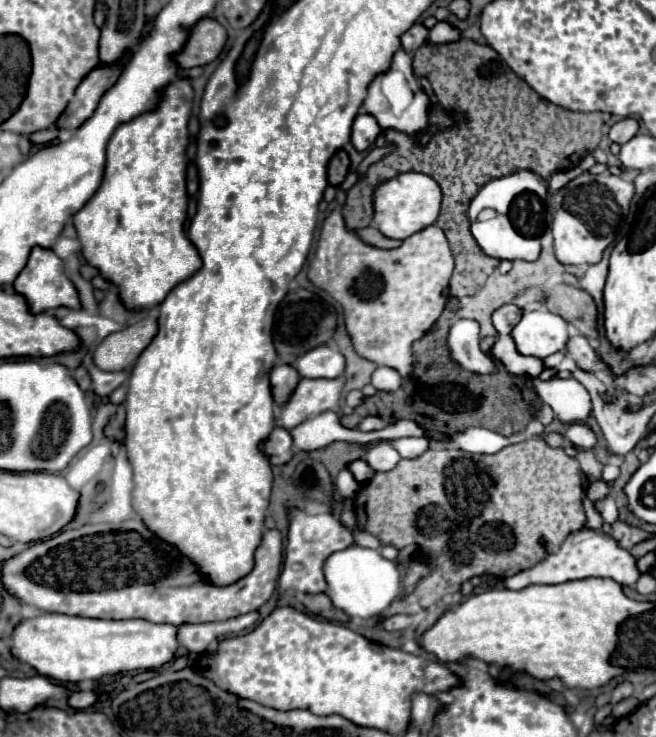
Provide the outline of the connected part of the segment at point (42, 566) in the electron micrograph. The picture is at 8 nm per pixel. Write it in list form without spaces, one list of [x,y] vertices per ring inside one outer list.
[[[139,518],[121,524],[85,524],[81,528],[65,528],[59,534],[35,542],[19,556],[11,558],[3,568],[5,588],[17,596],[23,604],[33,604],[37,608],[61,614],[73,614],[81,618],[103,618],[103,620],[125,620],[143,618],[149,622],[163,624],[199,624],[199,622],[219,622],[229,620],[251,610],[261,608],[273,594],[277,578],[283,564],[283,538],[279,530],[267,530],[263,542],[255,552],[255,568],[251,574],[241,578],[233,586],[211,586],[205,576],[173,546],[155,538]]]

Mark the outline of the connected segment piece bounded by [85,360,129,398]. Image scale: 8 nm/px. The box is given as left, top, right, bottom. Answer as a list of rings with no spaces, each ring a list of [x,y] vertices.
[[[85,360],[85,368],[89,370],[93,392],[101,398],[109,396],[117,386],[121,386],[129,378],[127,372],[103,372],[95,366],[93,360]]]

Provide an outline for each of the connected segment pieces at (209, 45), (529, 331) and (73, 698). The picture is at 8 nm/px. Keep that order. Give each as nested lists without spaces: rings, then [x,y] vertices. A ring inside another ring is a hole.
[[[203,18],[191,32],[187,46],[177,56],[181,68],[205,66],[213,62],[225,48],[227,30],[213,18]]]
[[[549,310],[525,312],[521,322],[513,328],[513,340],[521,354],[547,358],[567,344],[567,322]]]
[[[73,692],[69,698],[67,698],[67,704],[71,706],[71,708],[75,708],[75,710],[87,710],[87,708],[91,708],[93,704],[95,704],[95,700],[97,700],[97,696],[95,696],[95,692]]]

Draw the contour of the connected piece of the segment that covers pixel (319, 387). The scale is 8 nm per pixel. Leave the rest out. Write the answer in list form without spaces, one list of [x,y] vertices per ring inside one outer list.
[[[345,376],[337,378],[315,378],[315,380],[301,380],[291,402],[281,408],[277,416],[277,424],[291,430],[305,422],[311,416],[317,416],[327,410],[335,410],[341,398],[341,390],[345,386]]]

